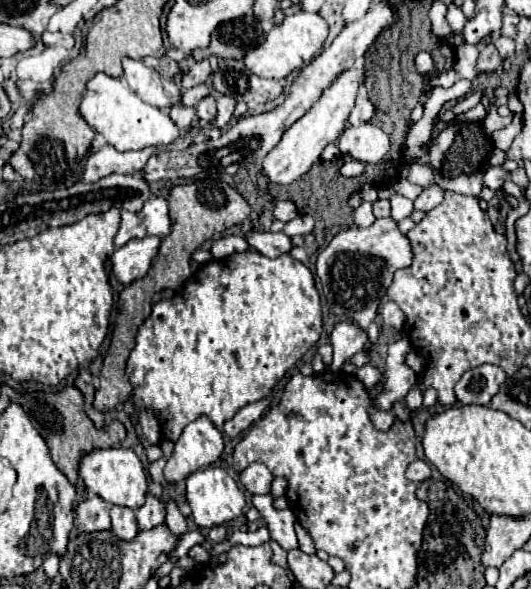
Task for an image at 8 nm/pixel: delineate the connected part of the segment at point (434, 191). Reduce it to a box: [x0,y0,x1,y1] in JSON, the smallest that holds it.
[414,185,444,213]

